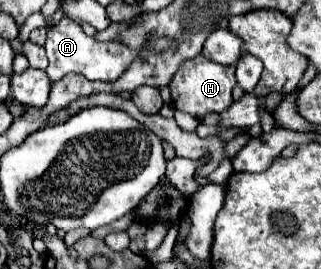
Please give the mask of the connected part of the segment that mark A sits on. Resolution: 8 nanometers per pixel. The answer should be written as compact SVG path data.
M67 17L47 31L45 49L49 59L45 73L49 75L51 81L59 81L67 73L83 73L91 81L115 81L135 59L135 53L129 47L123 47L121 43L115 41L99 43L93 37L87 37L83 29L77 23L71 23L71 19Z

